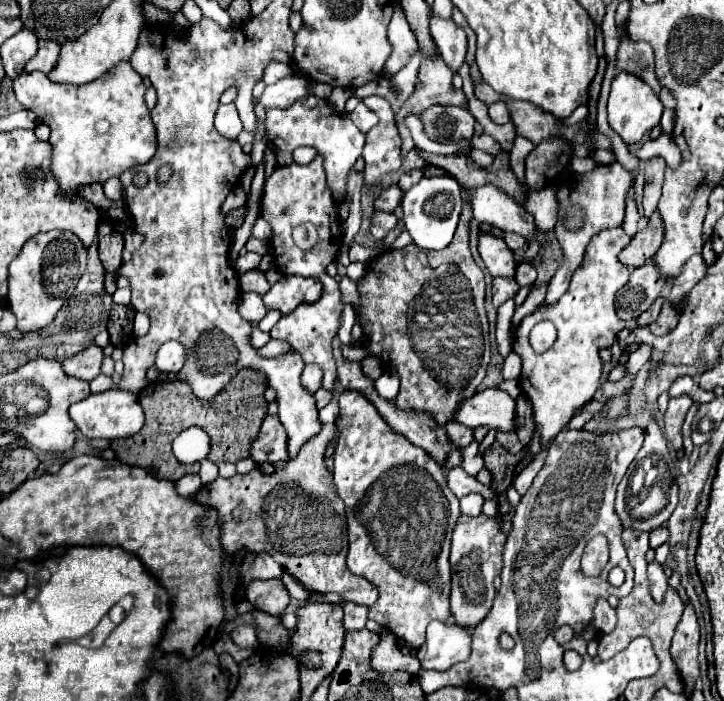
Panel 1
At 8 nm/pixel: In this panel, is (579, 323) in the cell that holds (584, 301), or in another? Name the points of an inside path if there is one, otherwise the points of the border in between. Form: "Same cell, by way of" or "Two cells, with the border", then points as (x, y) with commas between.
Same cell, by way of (579, 312)

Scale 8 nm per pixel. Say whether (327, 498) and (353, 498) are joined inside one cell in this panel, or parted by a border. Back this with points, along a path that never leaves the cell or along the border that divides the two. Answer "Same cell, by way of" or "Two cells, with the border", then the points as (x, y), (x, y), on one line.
Two cells, with the border (333, 472), (336, 492), (345, 504), (348, 537), (346, 564), (352, 574), (362, 578)

